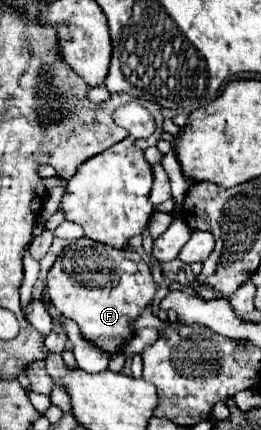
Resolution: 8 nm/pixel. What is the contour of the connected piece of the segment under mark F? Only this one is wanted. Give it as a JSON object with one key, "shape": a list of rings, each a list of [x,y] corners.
{"shape":[[[81,237],[77,241],[73,241],[71,245],[67,245],[61,255],[57,257],[55,265],[49,269],[49,297],[51,303],[55,305],[55,309],[65,317],[71,319],[79,325],[81,337],[89,343],[93,343],[95,347],[99,347],[101,351],[109,353],[109,355],[117,355],[123,353],[125,343],[133,337],[135,329],[131,327],[145,309],[151,307],[153,297],[157,293],[157,283],[151,275],[149,265],[131,249],[113,249],[105,243],[97,243],[91,241],[87,237]]]}

